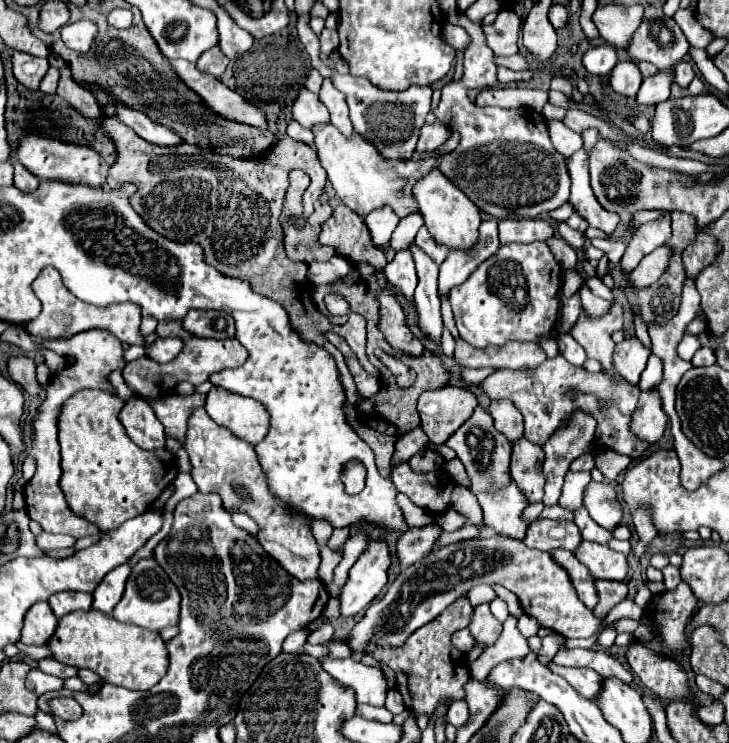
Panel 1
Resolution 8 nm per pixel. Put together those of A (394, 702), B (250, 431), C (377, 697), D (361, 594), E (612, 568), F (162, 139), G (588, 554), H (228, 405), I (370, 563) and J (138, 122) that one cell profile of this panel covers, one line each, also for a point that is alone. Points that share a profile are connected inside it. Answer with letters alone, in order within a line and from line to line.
A
B H
C
D I
E G
F J

